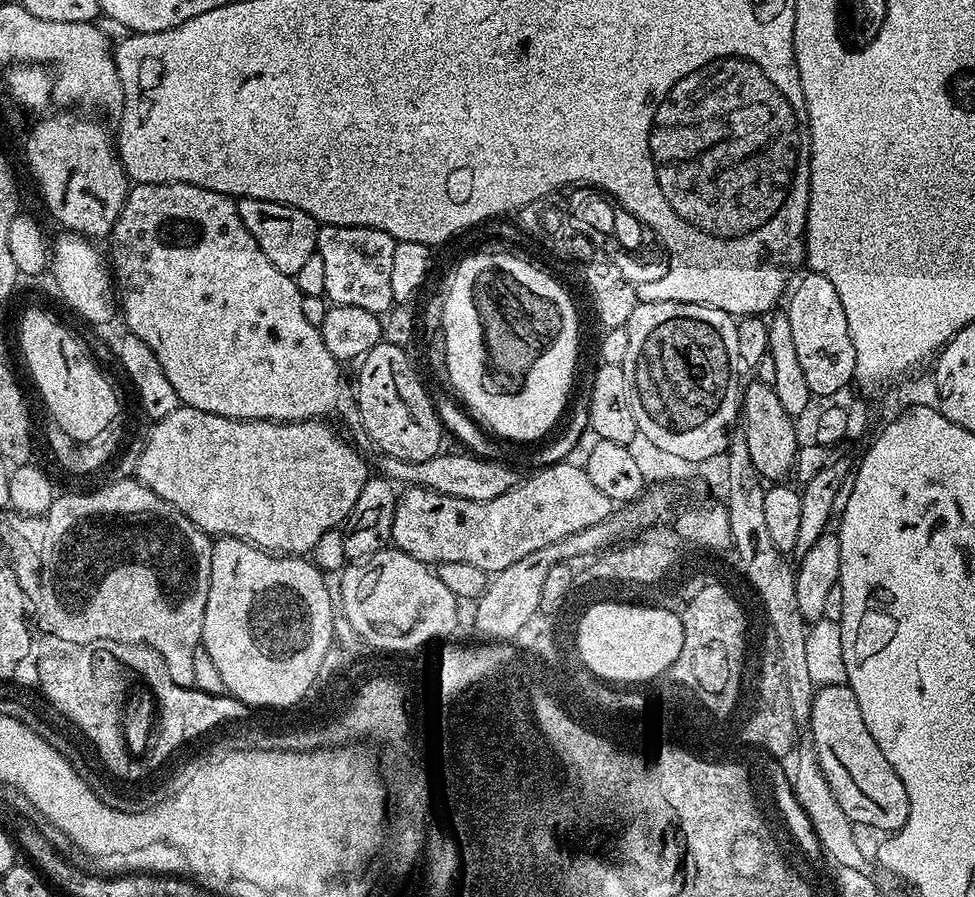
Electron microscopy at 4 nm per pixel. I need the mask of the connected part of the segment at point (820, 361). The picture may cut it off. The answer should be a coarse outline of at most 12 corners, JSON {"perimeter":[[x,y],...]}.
{"perimeter":[[805,271],[788,321],[813,397],[856,374],[838,290]]}

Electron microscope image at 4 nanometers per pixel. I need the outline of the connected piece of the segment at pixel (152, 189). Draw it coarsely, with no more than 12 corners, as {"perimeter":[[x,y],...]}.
{"perimeter":[[193,184],[112,227],[129,333],[181,405],[319,420],[354,392],[302,293]]}

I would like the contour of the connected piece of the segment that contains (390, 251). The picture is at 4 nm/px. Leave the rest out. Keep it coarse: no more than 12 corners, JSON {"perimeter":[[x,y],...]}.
{"perimeter":[[320,224],[332,304],[387,313],[398,241]]}

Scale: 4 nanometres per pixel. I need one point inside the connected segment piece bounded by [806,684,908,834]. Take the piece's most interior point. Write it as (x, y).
(864, 784)

